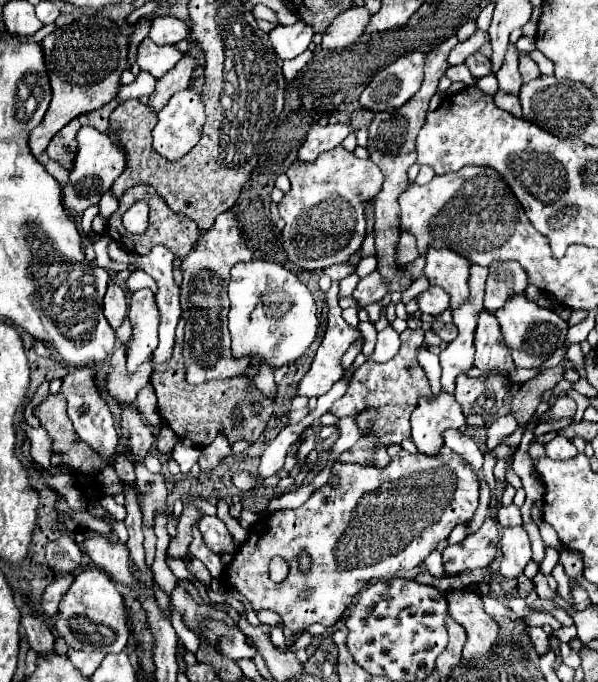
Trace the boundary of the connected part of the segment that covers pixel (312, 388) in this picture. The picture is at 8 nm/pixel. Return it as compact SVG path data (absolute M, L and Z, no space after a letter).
M332 282L331 290L327 292L327 306L329 310L325 338L323 338L323 342L321 342L321 346L319 346L319 350L317 350L317 354L315 354L315 358L313 358L309 370L307 370L307 374L303 376L303 380L301 380L299 386L297 386L297 394L303 394L303 396L321 396L321 394L329 392L329 388L343 376L341 356L345 354L345 350L347 350L347 348L357 340L357 336L359 336L359 330L351 328L351 326L343 320L343 316L341 316L341 306L339 306L339 302L337 302L337 288L339 288L339 284Z

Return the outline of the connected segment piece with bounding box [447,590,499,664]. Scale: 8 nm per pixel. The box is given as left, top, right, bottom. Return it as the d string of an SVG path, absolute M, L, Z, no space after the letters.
M451 590L447 594L449 614L467 632L467 642L463 646L463 664L485 656L499 634L499 624L483 610L483 602L473 592Z

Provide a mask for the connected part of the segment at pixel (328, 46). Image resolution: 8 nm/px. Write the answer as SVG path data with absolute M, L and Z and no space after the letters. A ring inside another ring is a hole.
M363 6L345 10L323 32L321 48L323 50L341 50L341 48L351 46L363 34L363 28L367 26L367 22L369 22L369 12Z

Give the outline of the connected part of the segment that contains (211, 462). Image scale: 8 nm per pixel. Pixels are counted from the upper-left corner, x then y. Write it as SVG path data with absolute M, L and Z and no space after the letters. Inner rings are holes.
M219 432L219 434L217 434L217 440L213 440L213 442L207 444L207 446L203 446L203 460L199 460L201 470L203 470L203 472L213 470L213 468L215 468L225 456L229 456L229 454L231 454L231 446L229 446L225 434Z

